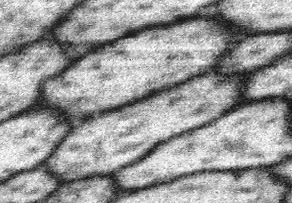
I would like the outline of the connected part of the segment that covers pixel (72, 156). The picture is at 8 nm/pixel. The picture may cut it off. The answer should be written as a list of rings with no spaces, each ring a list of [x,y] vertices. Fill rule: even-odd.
[[[212,71],[134,104],[92,116],[73,127],[72,132],[52,152],[52,156],[38,167],[55,174],[60,184],[112,175],[120,168],[148,156],[158,144],[194,128],[206,126],[239,105],[247,104],[246,100],[242,100],[242,88],[248,74],[250,71],[232,74]]]

